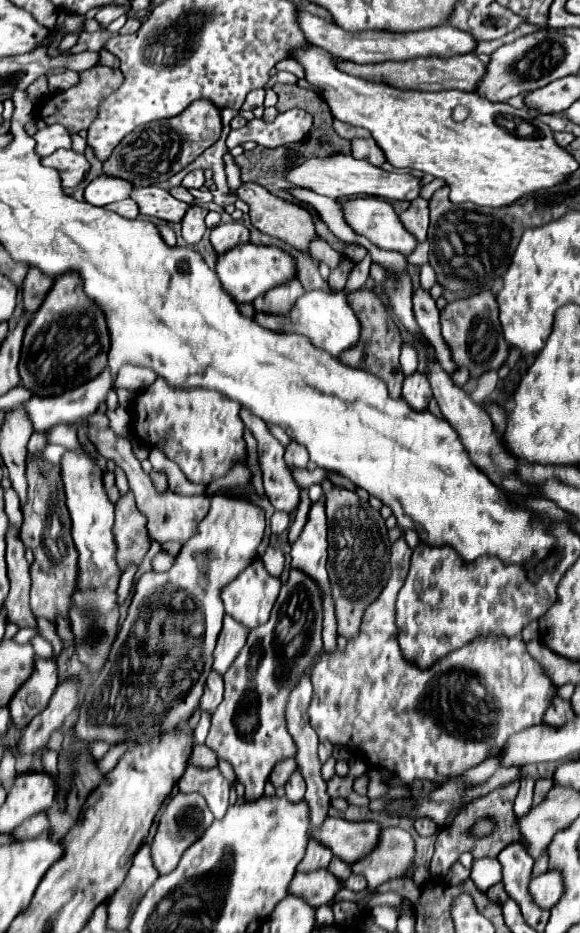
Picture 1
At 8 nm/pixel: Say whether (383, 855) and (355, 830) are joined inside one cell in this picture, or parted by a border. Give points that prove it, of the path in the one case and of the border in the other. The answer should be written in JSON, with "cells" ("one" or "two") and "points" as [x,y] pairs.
{"cells":"two","points":[[352,864],[360,861],[363,857],[368,857],[369,853],[376,849],[377,843],[380,841],[382,829]]}

